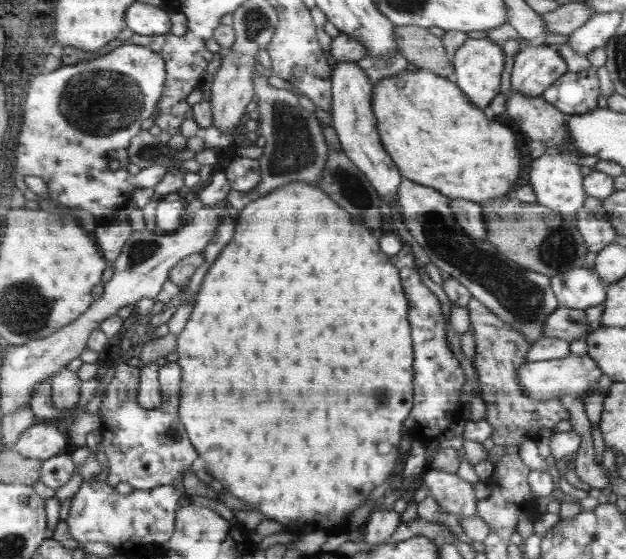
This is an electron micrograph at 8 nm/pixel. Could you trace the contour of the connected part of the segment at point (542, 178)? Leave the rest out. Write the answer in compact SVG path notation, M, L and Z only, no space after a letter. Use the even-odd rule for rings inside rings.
M548 152L532 162L528 184L534 190L537 202L541 206L556 210L558 214L564 215L568 223L572 223L577 221L578 209L586 199L586 193L582 189L582 179L584 177L573 160L562 154Z

